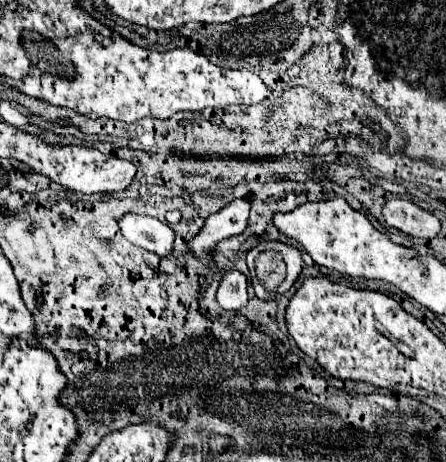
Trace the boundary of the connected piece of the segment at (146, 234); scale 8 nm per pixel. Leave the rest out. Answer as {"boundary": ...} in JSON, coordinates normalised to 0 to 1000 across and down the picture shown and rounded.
{"boundary":[[[289,459],[267,472],[267,494],[294,528],[348,545],[357,554],[374,554],[388,537],[388,498],[352,472]]]}

